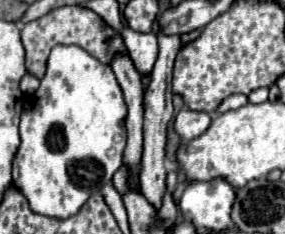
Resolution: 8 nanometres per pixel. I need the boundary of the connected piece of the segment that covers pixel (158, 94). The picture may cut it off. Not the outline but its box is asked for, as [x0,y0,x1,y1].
[141,33,181,211]

